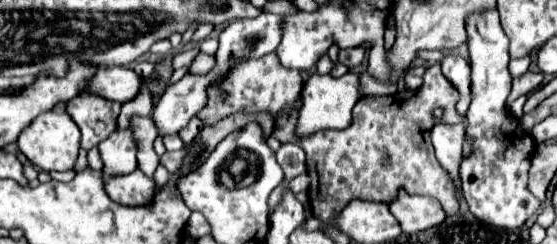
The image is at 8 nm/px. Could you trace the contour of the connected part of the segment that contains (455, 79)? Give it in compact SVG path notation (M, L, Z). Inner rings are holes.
M448 54L440 62L442 74L460 90L460 102L456 104L460 114L466 114L468 104L470 104L470 64L466 58L458 54Z

